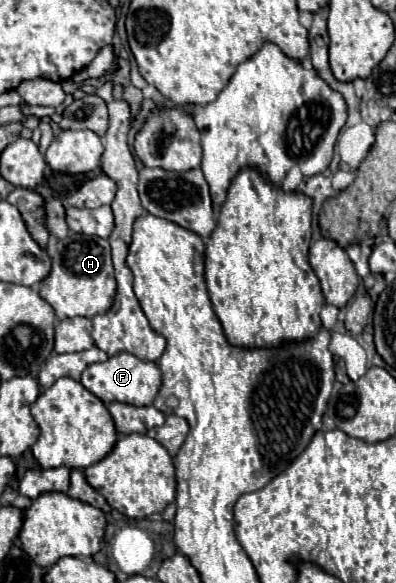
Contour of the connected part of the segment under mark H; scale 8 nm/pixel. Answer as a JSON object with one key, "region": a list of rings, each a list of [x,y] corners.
{"region":[[[69,232],[67,238],[57,240],[51,250],[51,274],[41,282],[41,298],[49,302],[59,320],[65,318],[93,318],[95,314],[105,314],[111,308],[115,298],[117,282],[111,264],[111,248],[109,242],[99,236],[85,236],[77,232]]]}

